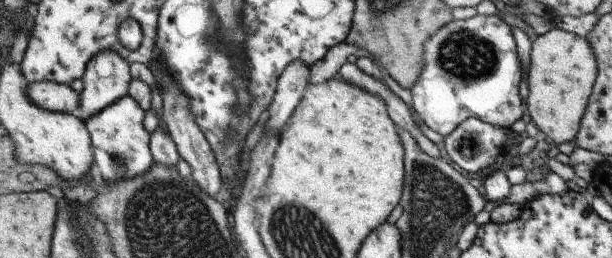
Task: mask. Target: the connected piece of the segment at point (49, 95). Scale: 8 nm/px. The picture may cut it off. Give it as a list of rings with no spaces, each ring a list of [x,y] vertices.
[[[57,82],[30,83],[28,96],[32,102],[52,112],[78,113],[81,108],[81,93]]]

